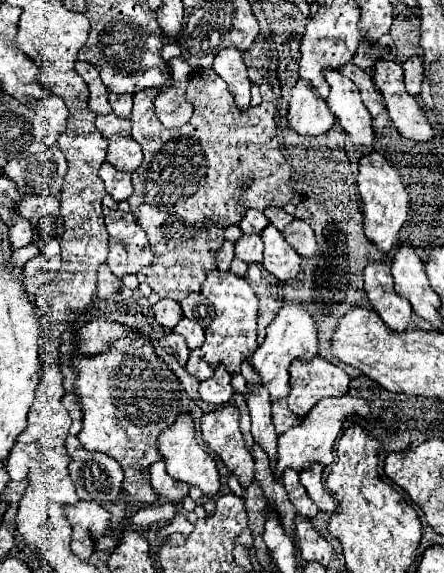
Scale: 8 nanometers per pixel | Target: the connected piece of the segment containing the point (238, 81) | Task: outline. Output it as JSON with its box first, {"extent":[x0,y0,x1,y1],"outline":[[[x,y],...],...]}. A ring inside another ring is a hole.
{"extent":[214,46,250,108],"outline":[[[228,46],[214,58],[214,72],[226,80],[236,104],[240,108],[248,108],[250,102],[250,80],[246,76],[246,64],[242,60],[242,52]]]}

